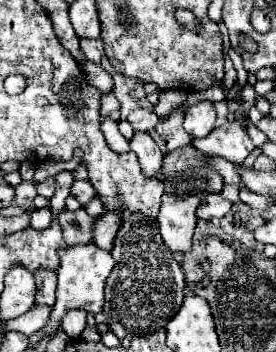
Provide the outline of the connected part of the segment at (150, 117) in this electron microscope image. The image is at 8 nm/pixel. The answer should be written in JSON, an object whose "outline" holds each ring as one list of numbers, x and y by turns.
{"outline":[[135,109,129,113,127,121,133,125,135,131,151,131,161,121,161,117,157,117,153,111,147,109]]}

